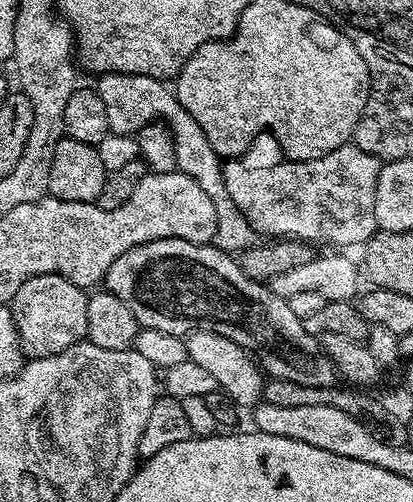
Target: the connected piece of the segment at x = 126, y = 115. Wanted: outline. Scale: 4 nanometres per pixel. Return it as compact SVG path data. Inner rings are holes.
M104 73L97 78L97 81L96 92L104 103L104 112L108 114L110 133L134 135L138 130L146 125L155 124L159 119L169 125L170 133L174 137L177 172L196 179L196 183L200 183L200 187L204 187L204 191L208 191L208 195L214 201L218 216L218 230L214 233L213 244L231 255L251 248L256 241L256 231L228 195L222 178L223 162L218 153L212 151L212 143L208 143L204 131L200 131L200 123L196 123L196 119L192 119L192 115L188 115L188 111L182 109L175 90L171 86L169 89L166 81L158 81L148 75Z

